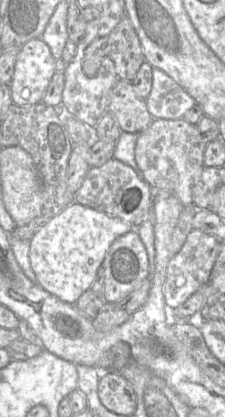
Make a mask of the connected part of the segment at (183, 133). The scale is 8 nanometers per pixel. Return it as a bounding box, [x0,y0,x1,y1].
[135,119,207,206]

